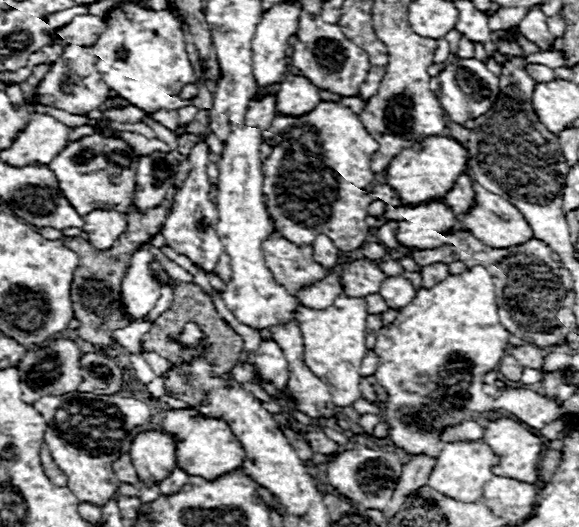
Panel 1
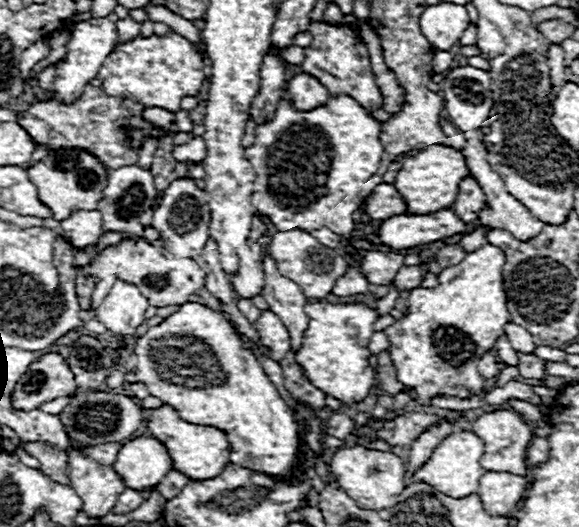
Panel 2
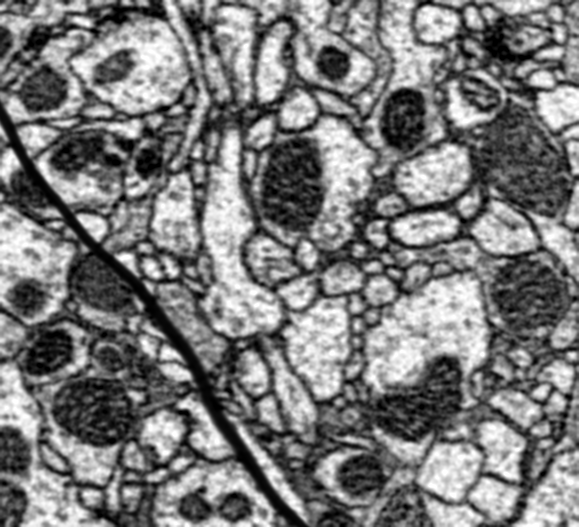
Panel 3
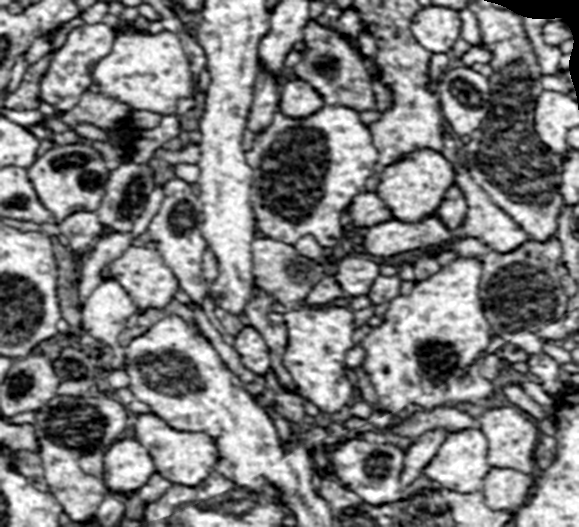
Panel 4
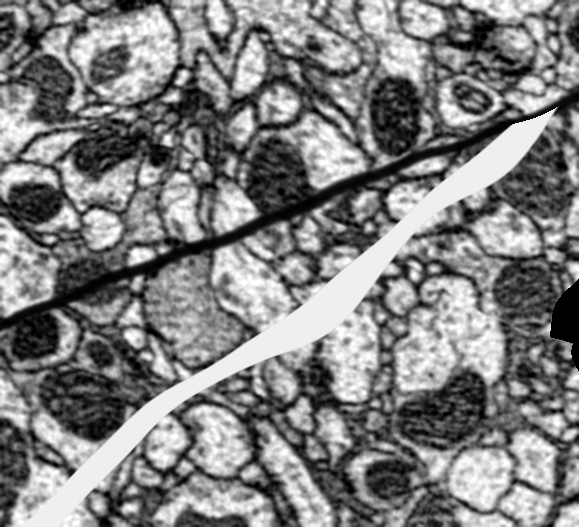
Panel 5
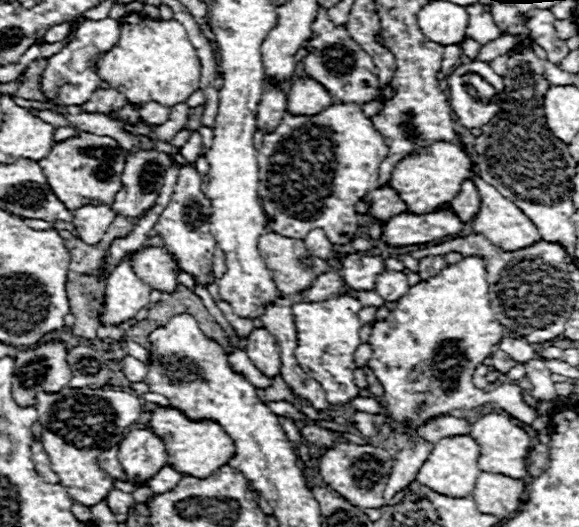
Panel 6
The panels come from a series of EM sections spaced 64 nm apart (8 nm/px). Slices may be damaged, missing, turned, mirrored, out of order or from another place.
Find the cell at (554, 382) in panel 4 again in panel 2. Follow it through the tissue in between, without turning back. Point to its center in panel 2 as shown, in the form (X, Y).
(531, 367)

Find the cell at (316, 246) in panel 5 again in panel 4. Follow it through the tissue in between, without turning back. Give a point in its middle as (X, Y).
(308, 247)

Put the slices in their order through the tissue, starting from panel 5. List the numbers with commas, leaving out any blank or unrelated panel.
5, 3, 1, 6, 4, 2

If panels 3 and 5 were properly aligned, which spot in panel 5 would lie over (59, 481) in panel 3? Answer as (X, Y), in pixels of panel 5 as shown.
(52, 474)

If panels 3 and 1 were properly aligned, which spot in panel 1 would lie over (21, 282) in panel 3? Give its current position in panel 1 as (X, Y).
(17, 295)

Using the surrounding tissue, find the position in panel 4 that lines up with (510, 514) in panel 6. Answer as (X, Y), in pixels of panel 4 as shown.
(521, 508)

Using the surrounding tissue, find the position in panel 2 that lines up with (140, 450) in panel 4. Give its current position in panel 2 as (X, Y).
(159, 441)

